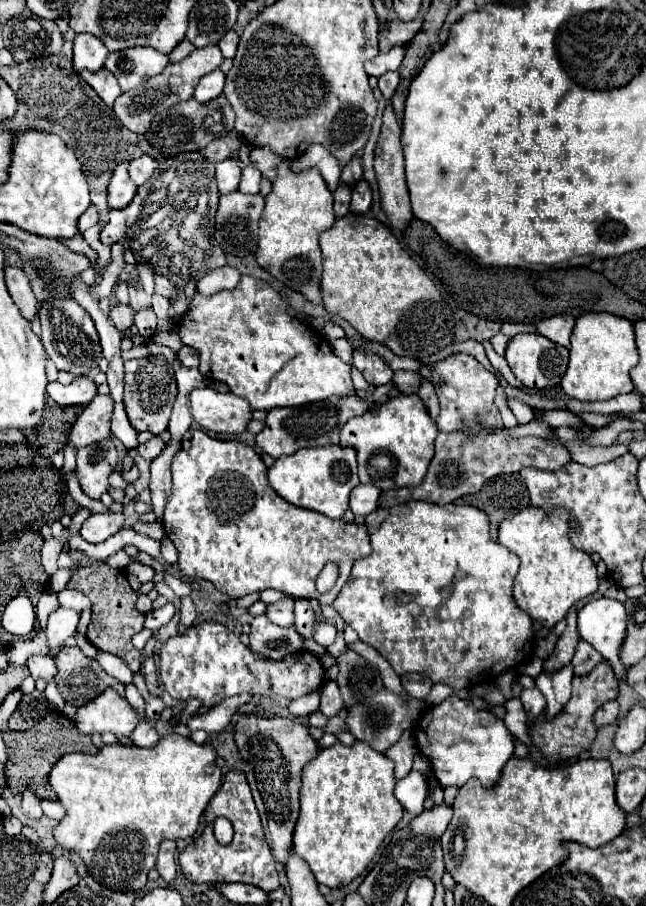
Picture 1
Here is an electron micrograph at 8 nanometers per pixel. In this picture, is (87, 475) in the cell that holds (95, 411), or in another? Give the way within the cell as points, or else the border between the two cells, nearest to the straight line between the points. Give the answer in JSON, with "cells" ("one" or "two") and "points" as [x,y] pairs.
{"cells":"two","points":[[78,451],[80,448],[88,446],[88,444],[104,441],[111,435]]}

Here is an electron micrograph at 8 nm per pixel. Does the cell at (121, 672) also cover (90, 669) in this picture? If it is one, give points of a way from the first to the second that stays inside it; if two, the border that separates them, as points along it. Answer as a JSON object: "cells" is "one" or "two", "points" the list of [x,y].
{"cells":"two","points":[[96,659],[110,676],[113,676],[118,682],[125,685]]}

